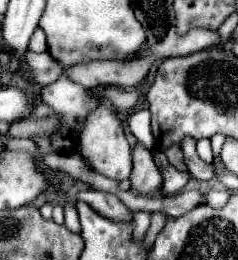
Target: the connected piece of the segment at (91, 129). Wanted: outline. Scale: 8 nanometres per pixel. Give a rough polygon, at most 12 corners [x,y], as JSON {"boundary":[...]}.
{"boundary":[[97,106],[77,144],[91,168],[125,180],[131,146],[111,106]]}

